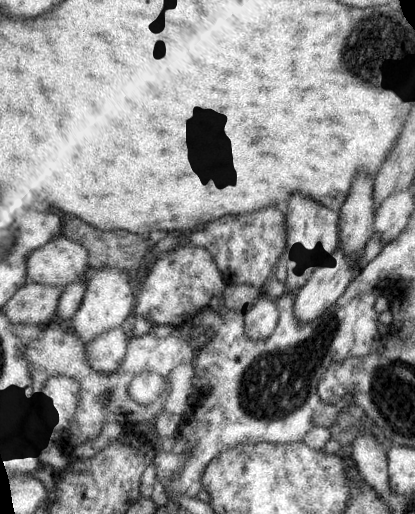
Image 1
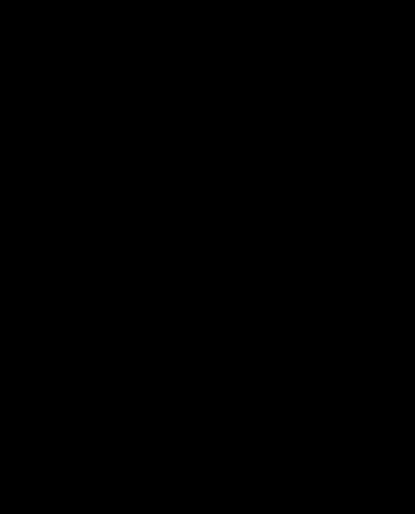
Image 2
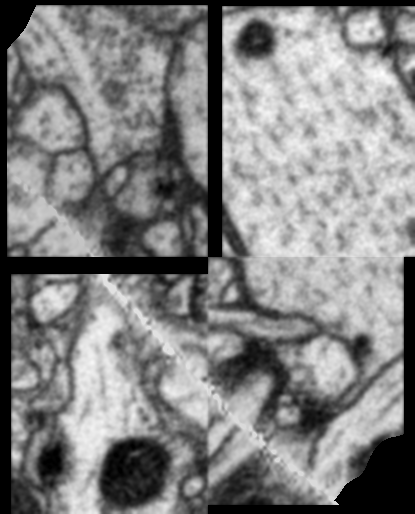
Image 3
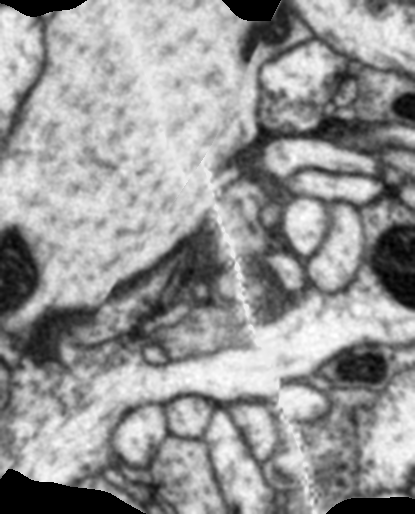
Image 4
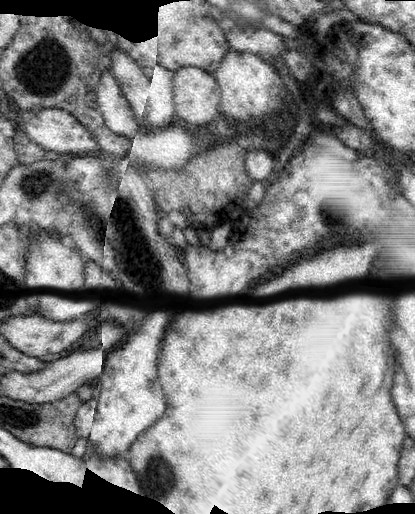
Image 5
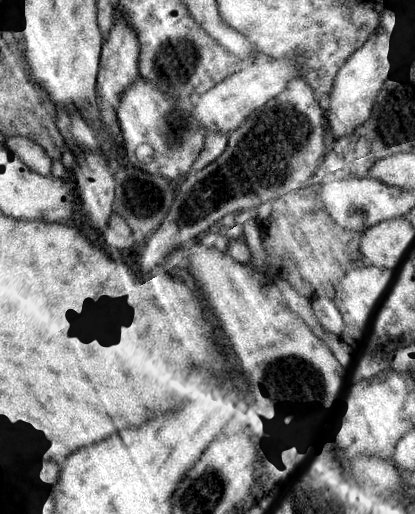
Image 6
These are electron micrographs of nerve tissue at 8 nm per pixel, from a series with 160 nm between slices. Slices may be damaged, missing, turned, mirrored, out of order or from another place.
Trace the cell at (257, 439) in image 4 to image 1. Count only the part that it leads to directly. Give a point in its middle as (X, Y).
(109, 300)

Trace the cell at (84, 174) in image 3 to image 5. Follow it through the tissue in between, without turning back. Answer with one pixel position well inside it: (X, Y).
(197, 100)

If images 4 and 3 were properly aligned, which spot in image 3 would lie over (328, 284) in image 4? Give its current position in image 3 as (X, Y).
(144, 378)

